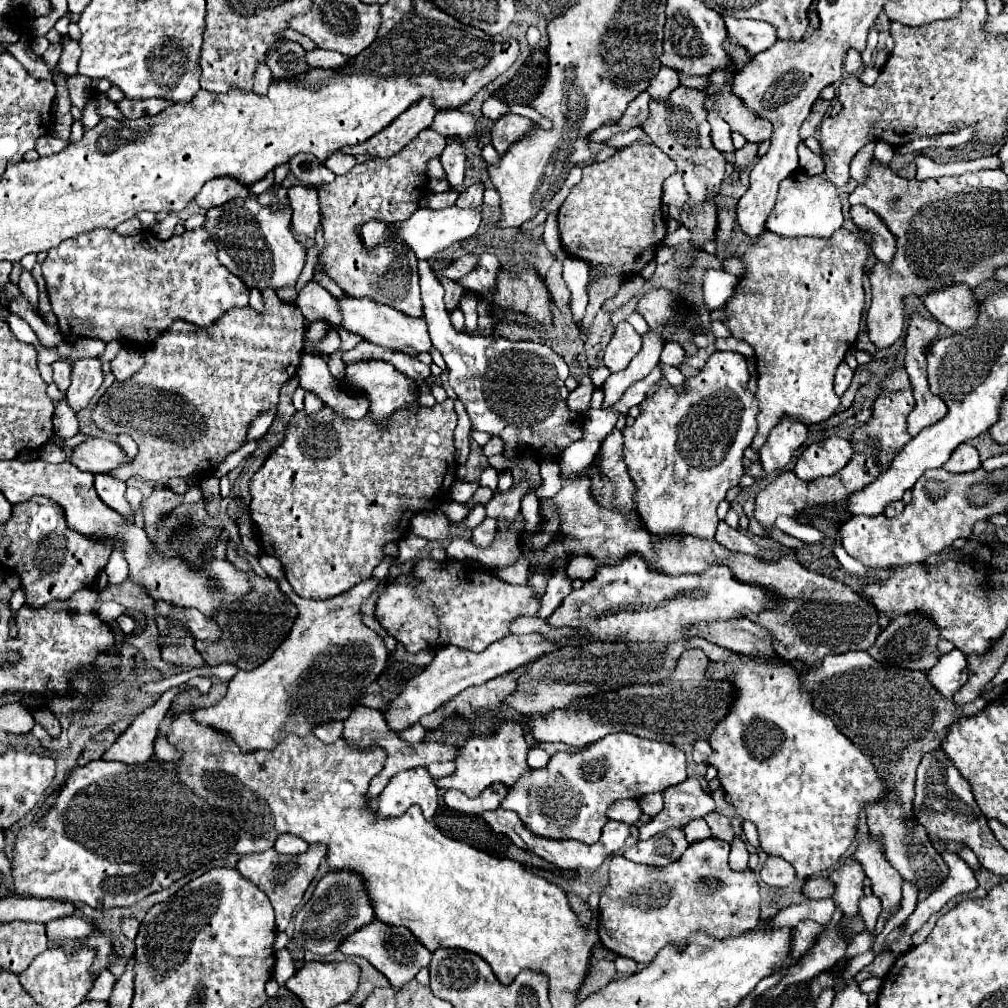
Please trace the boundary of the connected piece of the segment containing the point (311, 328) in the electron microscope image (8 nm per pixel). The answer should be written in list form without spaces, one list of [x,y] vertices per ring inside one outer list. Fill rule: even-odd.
[[[315,321],[309,324],[306,334],[305,342],[318,342],[324,336],[324,333],[330,329],[330,326],[325,321]]]

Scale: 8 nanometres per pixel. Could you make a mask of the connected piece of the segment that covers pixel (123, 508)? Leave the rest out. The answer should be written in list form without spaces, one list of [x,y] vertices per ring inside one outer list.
[[[100,473],[100,475],[94,475],[94,487],[96,487],[98,497],[108,507],[118,511],[120,515],[128,515],[130,513],[130,505],[128,505],[126,497],[124,497],[124,491],[126,491],[126,483],[124,481],[112,477],[110,473]]]

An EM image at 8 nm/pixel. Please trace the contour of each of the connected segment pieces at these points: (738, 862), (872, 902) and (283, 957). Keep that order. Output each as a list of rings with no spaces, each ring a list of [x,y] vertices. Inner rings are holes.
[[[734,835],[732,843],[730,843],[730,867],[738,869],[738,871],[748,867],[748,849],[738,835]]]
[[[874,895],[860,899],[860,915],[862,915],[868,931],[872,931],[876,927],[876,919],[880,913],[882,913],[882,901],[878,901]]]
[[[282,949],[282,951],[276,955],[274,979],[278,981],[278,985],[284,985],[292,975],[294,975],[294,961],[292,961],[290,953],[288,953],[286,949]]]

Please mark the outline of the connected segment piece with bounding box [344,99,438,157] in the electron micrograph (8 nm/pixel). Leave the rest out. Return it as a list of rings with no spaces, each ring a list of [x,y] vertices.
[[[422,99],[418,105],[412,105],[402,117],[394,120],[394,125],[382,129],[382,133],[370,137],[370,141],[364,141],[362,145],[350,145],[344,151],[352,155],[370,155],[370,157],[392,157],[400,149],[404,149],[406,143],[410,143],[422,129],[428,129],[438,109],[428,101]]]

